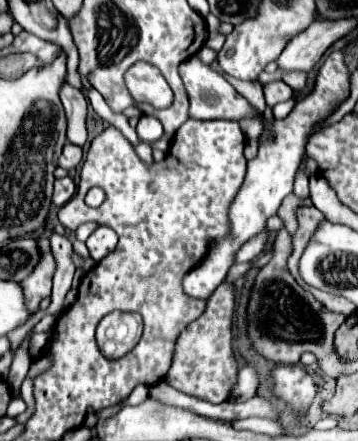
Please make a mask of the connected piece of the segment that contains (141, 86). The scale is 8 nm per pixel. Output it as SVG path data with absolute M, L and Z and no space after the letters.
M139 61L127 69L125 83L135 101L149 103L155 109L165 109L173 101L173 91L169 83L163 79L161 71L145 61Z

